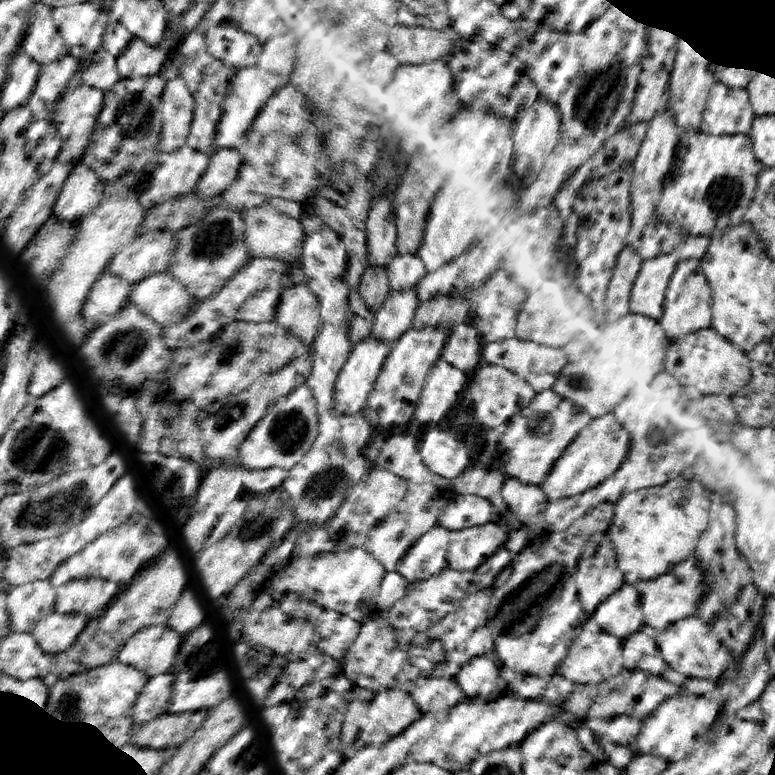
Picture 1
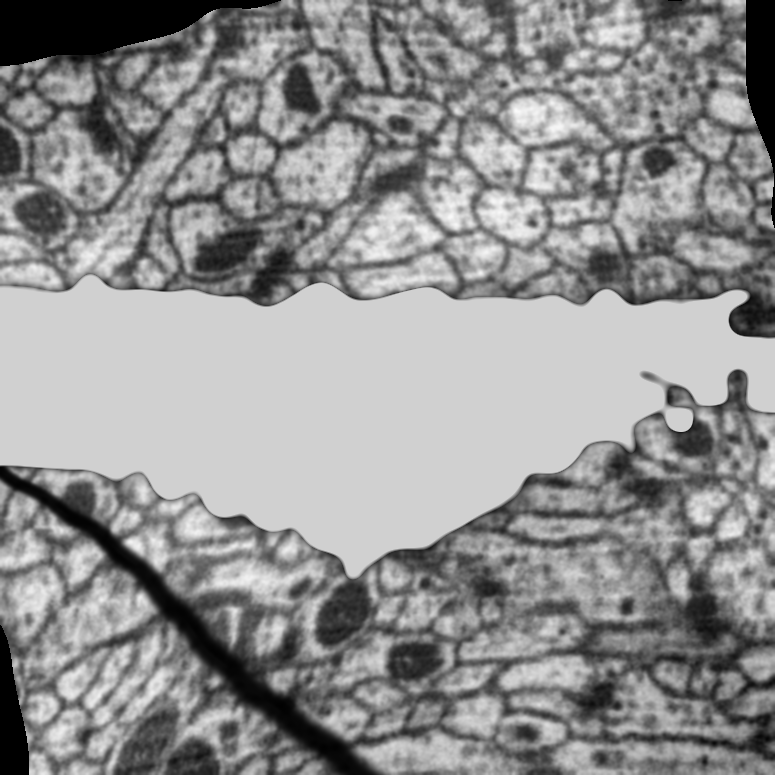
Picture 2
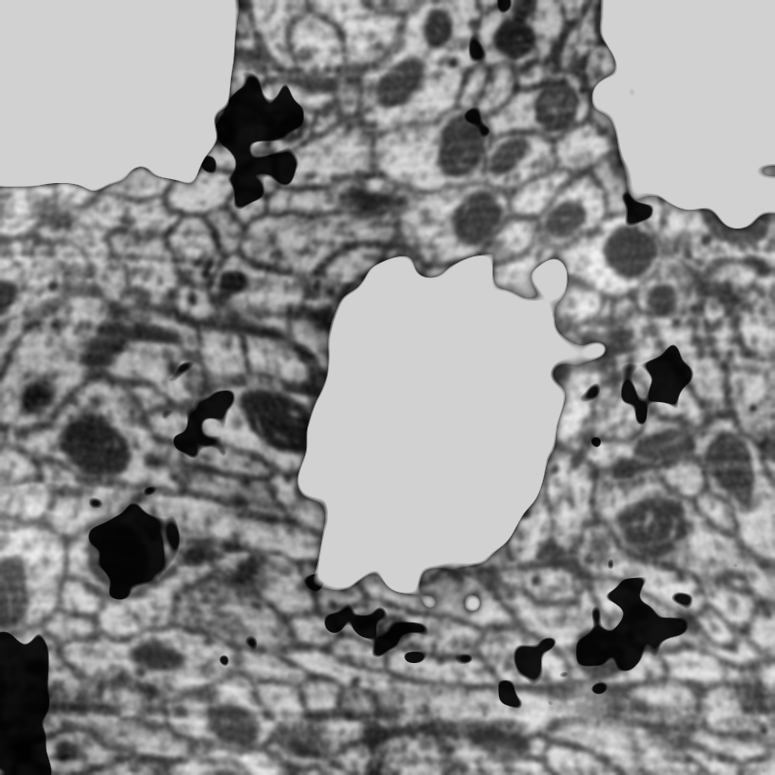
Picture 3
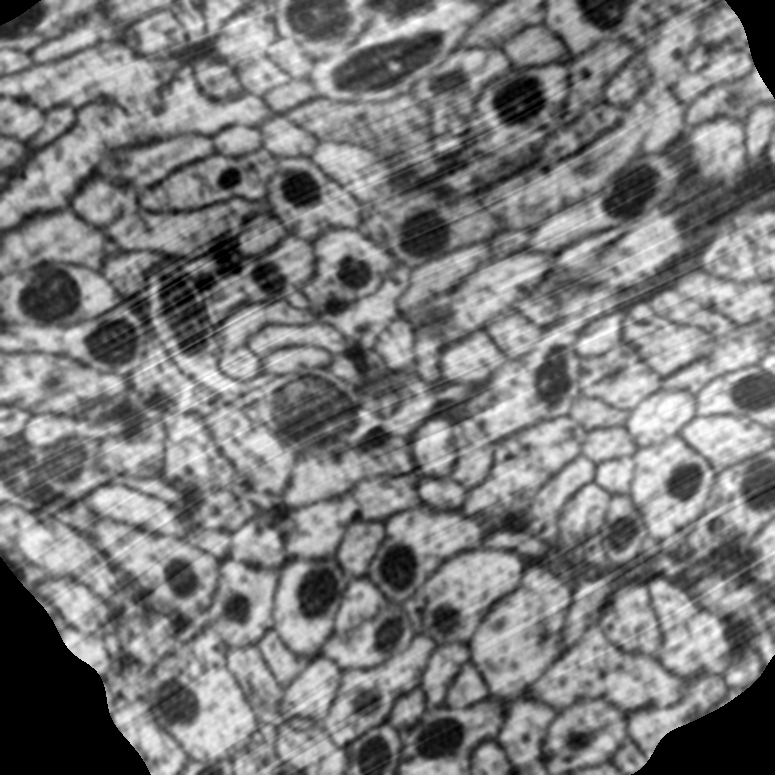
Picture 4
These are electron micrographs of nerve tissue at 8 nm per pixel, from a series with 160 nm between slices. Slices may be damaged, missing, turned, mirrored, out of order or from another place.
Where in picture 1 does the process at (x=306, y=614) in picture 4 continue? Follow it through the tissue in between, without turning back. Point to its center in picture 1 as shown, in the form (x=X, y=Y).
(x=478, y=676)

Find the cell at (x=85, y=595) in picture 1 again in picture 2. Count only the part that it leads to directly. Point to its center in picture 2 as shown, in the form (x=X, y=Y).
(x=119, y=659)

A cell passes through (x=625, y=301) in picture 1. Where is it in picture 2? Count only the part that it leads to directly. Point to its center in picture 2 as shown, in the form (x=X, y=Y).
(x=594, y=252)

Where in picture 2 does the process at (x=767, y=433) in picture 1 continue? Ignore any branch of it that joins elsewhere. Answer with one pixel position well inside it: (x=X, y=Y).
(x=402, y=74)

